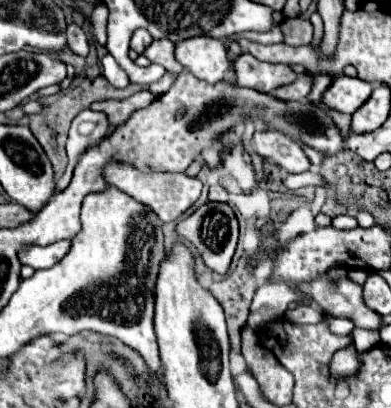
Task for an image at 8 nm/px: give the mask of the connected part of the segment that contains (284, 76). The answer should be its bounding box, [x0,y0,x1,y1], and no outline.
[234,54,298,94]

